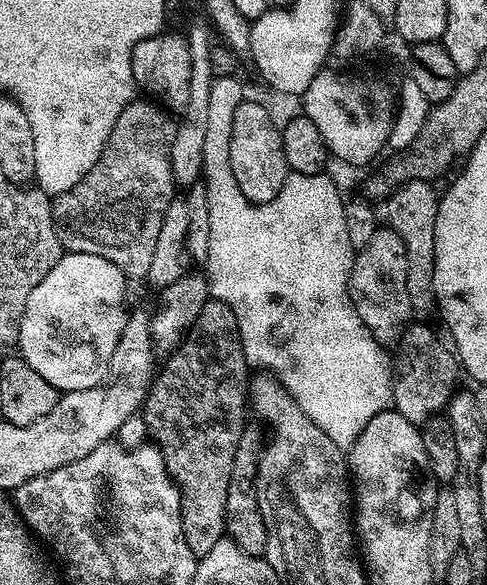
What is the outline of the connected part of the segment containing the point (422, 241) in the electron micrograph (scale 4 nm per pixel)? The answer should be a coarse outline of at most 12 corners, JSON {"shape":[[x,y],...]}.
{"shape":[[409,180],[386,197],[405,242],[412,313],[436,311],[433,266],[440,195]]}

